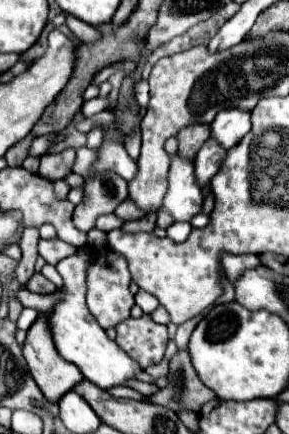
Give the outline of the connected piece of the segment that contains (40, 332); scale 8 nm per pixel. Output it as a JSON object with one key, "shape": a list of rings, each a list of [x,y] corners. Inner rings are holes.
{"shape":[[[39,314],[37,320],[27,330],[27,340],[23,344],[23,356],[27,360],[29,372],[35,378],[37,386],[43,390],[45,398],[51,400],[51,402],[57,402],[67,390],[71,390],[77,382],[83,380],[83,374],[79,374],[79,368],[73,362],[63,360],[63,356],[55,350],[55,342],[51,338],[51,328],[49,328],[49,316],[47,314]]]}

